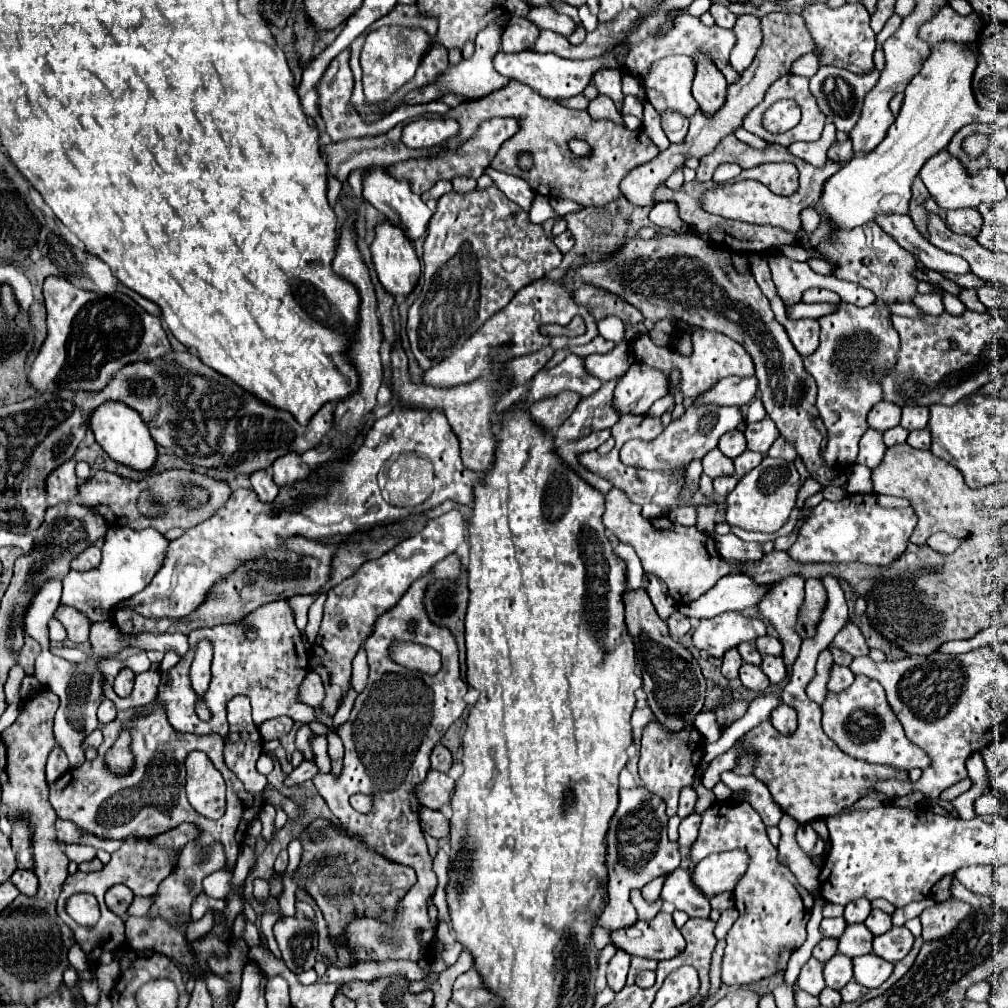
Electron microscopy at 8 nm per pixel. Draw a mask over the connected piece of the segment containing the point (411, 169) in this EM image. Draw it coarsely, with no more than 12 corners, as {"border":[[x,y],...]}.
{"border":[[512,117],[484,121],[458,151],[388,167],[426,193],[440,179],[472,175],[518,133]]}

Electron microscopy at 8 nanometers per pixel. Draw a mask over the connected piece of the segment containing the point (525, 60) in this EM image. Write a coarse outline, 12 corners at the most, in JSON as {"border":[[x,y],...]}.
{"border":[[626,45],[596,59],[500,51],[500,75],[556,101],[582,93],[596,71],[620,69]]}

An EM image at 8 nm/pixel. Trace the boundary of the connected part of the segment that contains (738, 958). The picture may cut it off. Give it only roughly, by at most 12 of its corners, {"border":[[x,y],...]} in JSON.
{"border":[[746,801],[702,815],[690,859],[744,847],[722,981],[774,975],[806,939],[812,895]]}

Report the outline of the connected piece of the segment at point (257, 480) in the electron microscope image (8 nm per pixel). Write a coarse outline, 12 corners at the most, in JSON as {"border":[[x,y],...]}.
{"border":[[266,471],[250,475],[250,483],[262,503],[272,503],[280,493]]}

